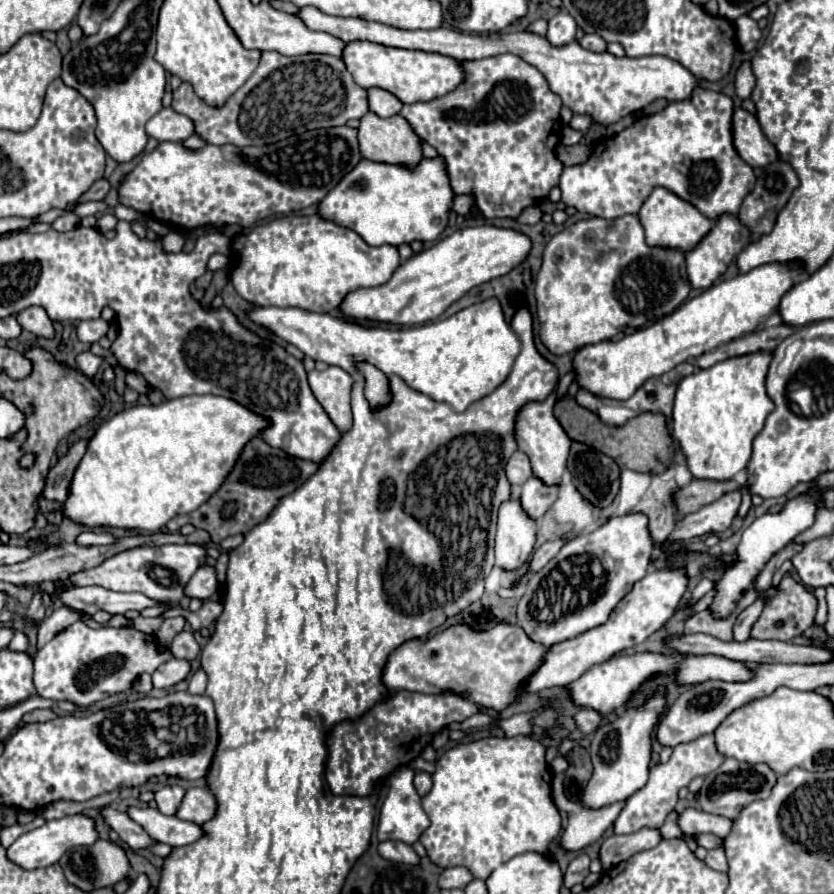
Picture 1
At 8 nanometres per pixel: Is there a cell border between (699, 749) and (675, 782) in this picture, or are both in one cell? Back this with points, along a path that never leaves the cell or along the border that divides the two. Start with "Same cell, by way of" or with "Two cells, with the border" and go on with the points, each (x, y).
Same cell, by way of (688, 762)

